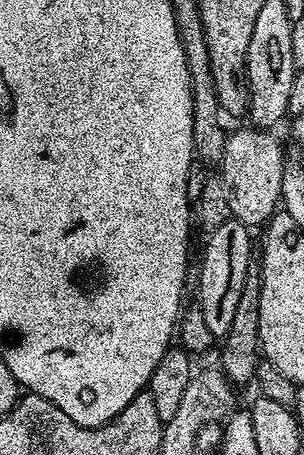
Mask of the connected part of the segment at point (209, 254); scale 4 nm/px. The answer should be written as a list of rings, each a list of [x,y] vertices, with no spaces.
[[[230,220],[206,235],[207,247],[203,250],[203,260],[198,263],[200,274],[197,304],[209,324],[209,332],[216,336],[228,334],[233,316],[236,315],[237,300],[240,299],[241,288],[245,284],[246,269],[253,257],[251,234],[252,231],[242,222]]]

